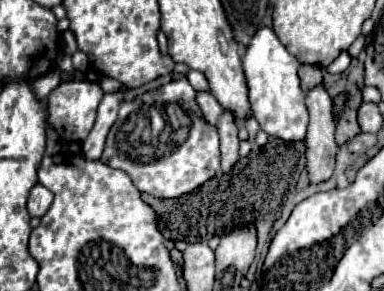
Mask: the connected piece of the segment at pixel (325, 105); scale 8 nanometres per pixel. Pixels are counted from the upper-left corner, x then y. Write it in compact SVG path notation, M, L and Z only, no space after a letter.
M315 86L307 92L305 104L309 110L309 128L305 136L307 144L307 170L313 184L331 178L335 168L335 120L333 120L333 100L329 98L325 86Z

